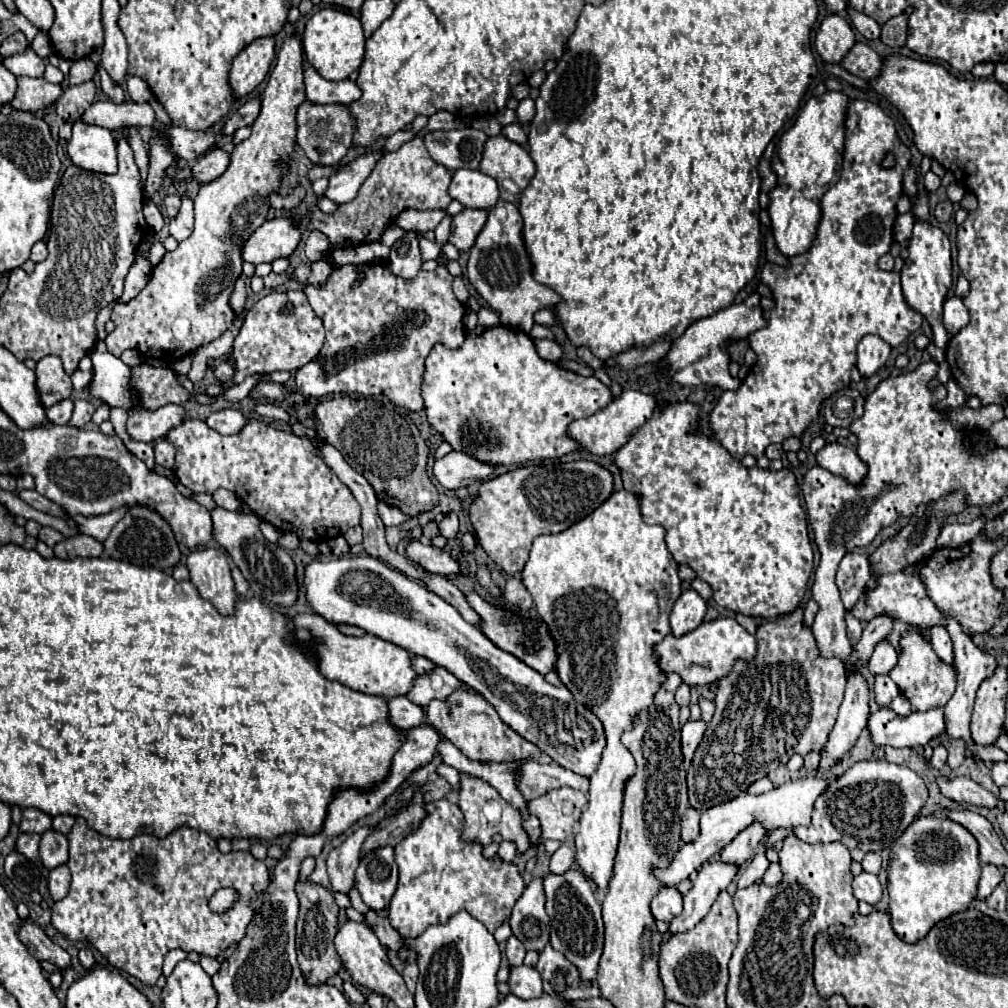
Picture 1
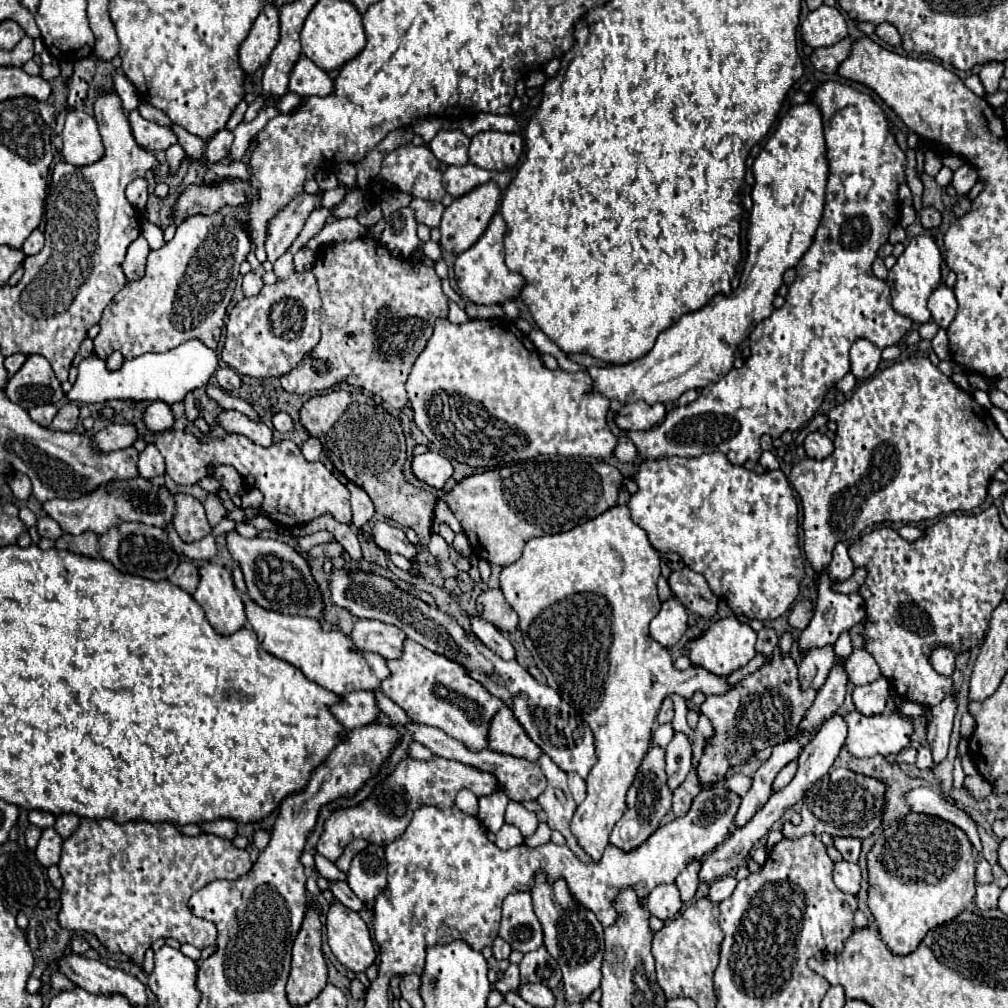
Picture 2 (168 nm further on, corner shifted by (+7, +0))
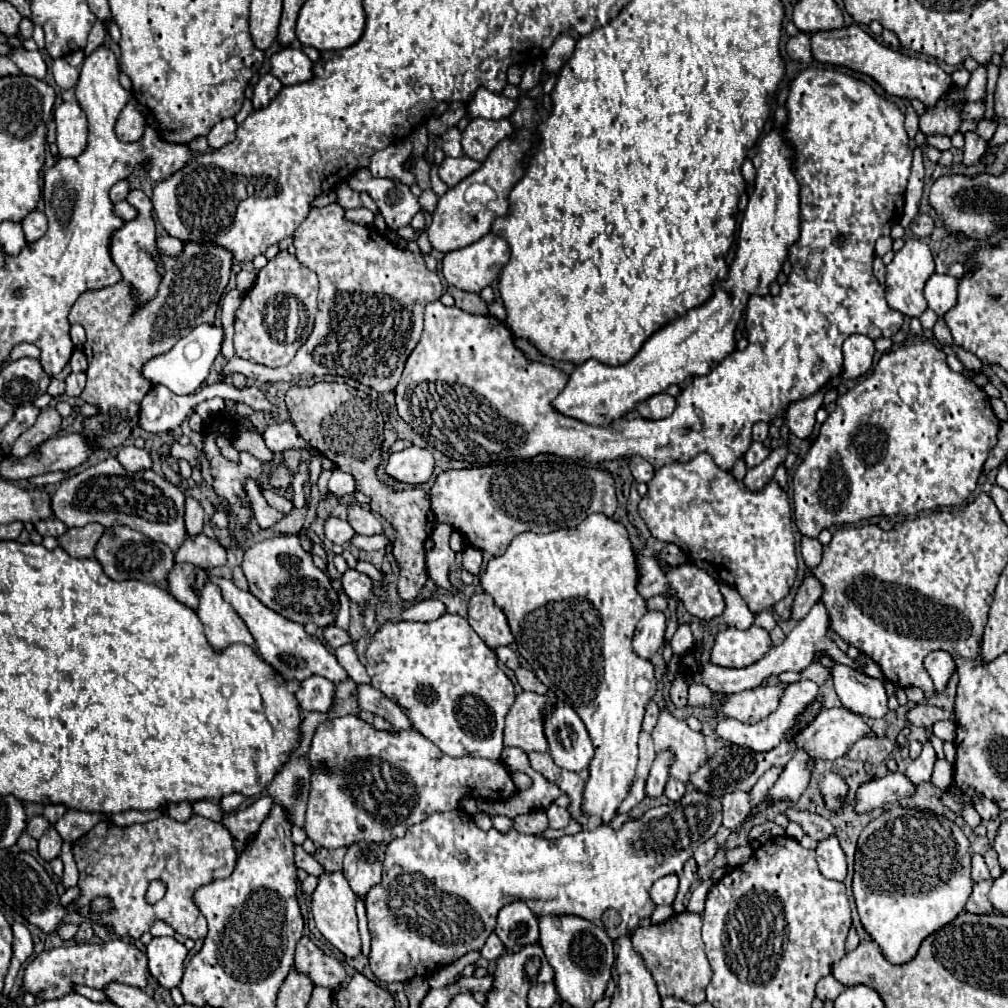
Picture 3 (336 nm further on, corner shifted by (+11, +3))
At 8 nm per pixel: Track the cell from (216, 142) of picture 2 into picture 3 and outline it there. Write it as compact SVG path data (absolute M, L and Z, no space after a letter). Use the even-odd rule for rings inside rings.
M227 118L227 120L221 120L217 126L213 126L213 130L209 132L207 140L209 140L209 148L211 150L219 150L221 146L229 144L233 138L235 138L235 120L233 118Z

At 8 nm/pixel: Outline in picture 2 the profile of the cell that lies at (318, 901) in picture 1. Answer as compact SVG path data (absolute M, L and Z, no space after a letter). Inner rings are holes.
M313 905L305 915L305 921L293 945L293 965L291 965L289 981L285 987L287 999L295 1007L307 1005L311 999L315 999L323 991L325 985L327 985L327 965L325 965L325 957L321 951L321 921L319 921L317 905Z

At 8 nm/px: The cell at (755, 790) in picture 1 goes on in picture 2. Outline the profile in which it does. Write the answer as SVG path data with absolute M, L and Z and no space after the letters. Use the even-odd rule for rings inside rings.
M735 773L731 779L727 779L729 791L737 793L739 797L743 797L749 791L749 785L751 785L751 779L747 775L741 775L741 773Z

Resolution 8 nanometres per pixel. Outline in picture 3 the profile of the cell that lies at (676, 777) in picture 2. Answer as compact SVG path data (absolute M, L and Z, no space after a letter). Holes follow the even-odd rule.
M663 750L663 752L657 752L655 760L653 760L653 766L649 770L649 776L647 776L647 784L645 784L645 792L647 796L653 796L653 798L659 798L665 790L665 782L669 780L669 768L671 764L675 762L675 756L671 750Z

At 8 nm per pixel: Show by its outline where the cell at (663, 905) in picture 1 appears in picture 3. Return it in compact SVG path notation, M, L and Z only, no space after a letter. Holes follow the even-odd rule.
M675 874L659 878L653 886L651 886L651 900L655 906L661 904L673 904L675 894L677 894L677 886L679 886L679 878Z

